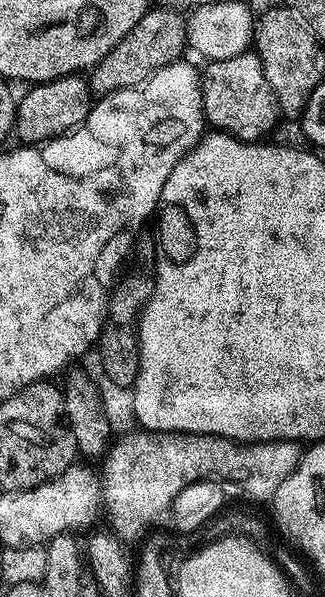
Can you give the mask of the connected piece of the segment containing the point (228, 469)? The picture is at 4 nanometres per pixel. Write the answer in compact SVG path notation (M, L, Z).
M136 430L114 439L104 453L101 464L101 504L112 535L122 542L140 541L152 529L152 524L170 511L172 500L184 487L200 480L215 480L238 484L249 496L268 501L279 486L292 474L301 460L302 445L296 440L267 440L261 443L229 440L223 436L208 436L198 432L151 432Z

